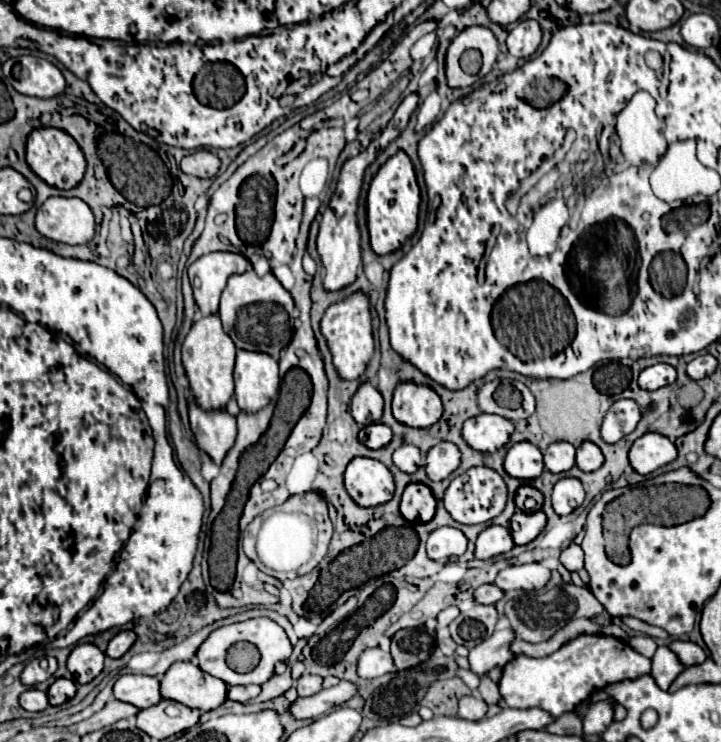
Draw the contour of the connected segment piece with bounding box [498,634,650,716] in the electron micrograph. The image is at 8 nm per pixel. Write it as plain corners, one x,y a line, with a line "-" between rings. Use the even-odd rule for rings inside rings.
578,636
546,658
514,656
498,682
500,694
510,708
544,708
552,716
574,710
590,694
618,680
634,680
650,672
650,660
634,652
624,640
612,636

